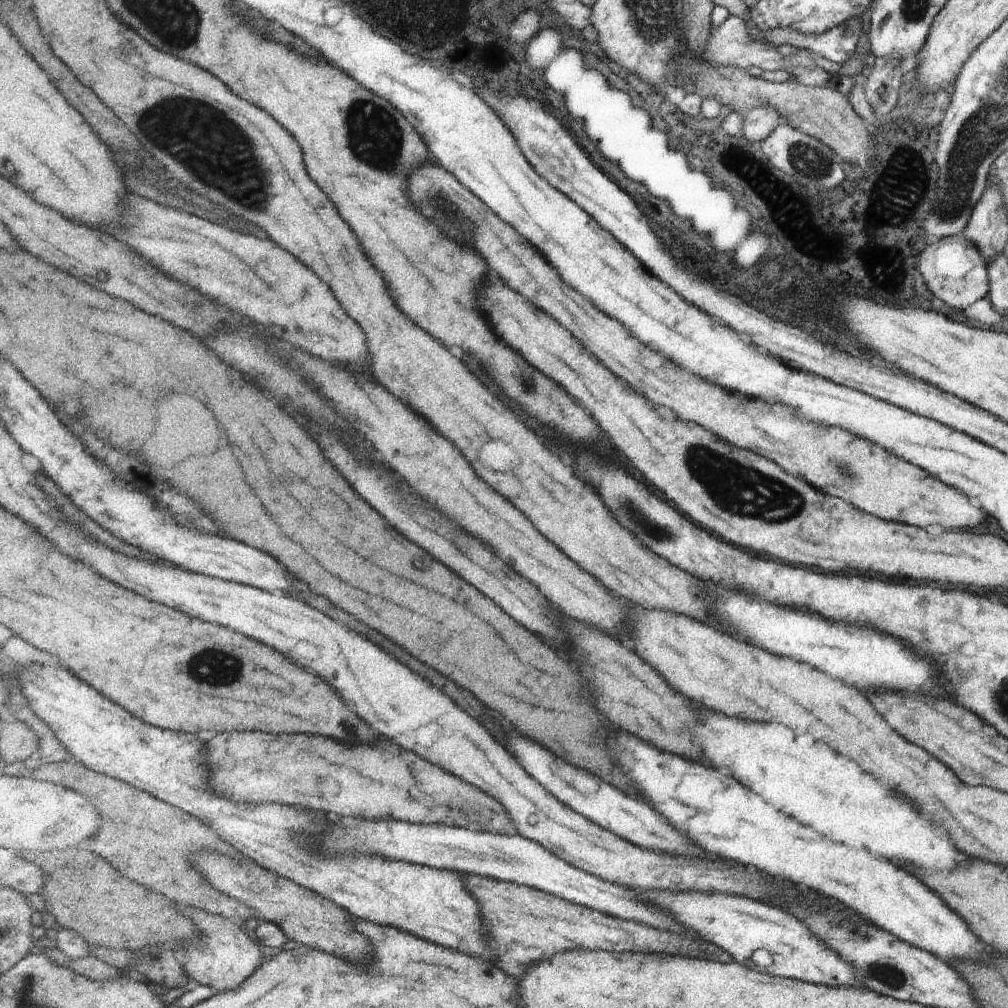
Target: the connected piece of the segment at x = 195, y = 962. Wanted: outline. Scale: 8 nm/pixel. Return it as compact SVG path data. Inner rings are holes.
M186 908L184 914L192 918L203 932L202 942L199 944L194 942L180 947L187 951L188 962L185 968L195 983L213 987L219 993L236 991L266 962L260 946L250 938L243 925L198 908Z

